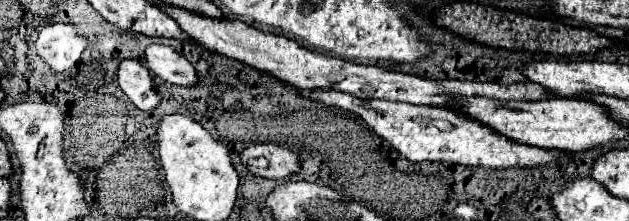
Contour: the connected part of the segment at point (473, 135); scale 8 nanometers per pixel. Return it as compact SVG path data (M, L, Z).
M315 88L315 90L299 90L301 98L311 102L321 102L327 106L341 108L359 116L379 138L389 142L401 156L411 162L425 160L441 160L451 164L469 164L469 166L485 166L485 168L513 168L513 166L545 166L555 164L565 154L559 150L543 150L531 148L525 144L513 144L505 136L491 132L491 128L481 126L479 122L435 106L415 106L407 102L385 102L385 100L361 100L347 92L335 92L331 88Z

